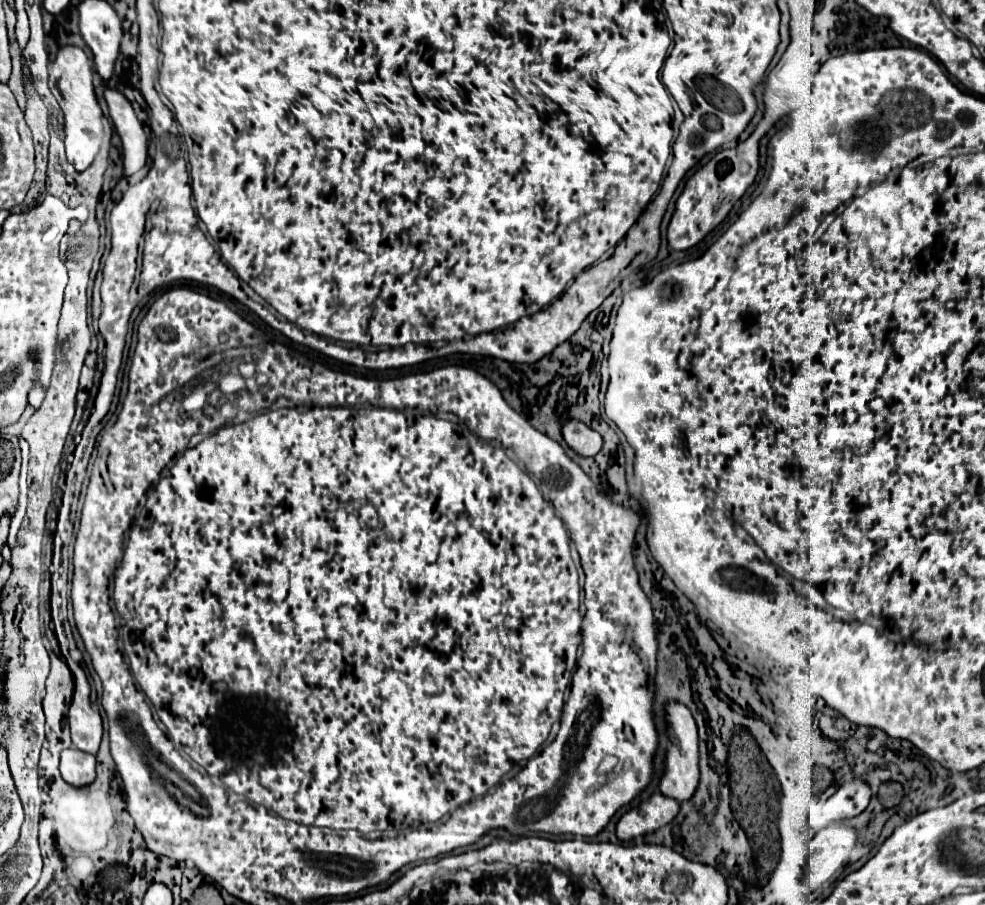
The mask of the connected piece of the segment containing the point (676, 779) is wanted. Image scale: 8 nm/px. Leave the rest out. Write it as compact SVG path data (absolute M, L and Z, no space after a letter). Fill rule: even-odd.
M668 704L668 724L670 724L670 748L666 752L666 772L660 780L660 792L676 802L686 802L696 792L700 782L700 768L698 768L698 732L696 722L690 710L682 704Z

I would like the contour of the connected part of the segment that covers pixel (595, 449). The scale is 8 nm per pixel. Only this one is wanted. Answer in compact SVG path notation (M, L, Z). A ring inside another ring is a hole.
M566 420L562 424L562 438L580 456L596 456L602 448L602 436L580 420Z

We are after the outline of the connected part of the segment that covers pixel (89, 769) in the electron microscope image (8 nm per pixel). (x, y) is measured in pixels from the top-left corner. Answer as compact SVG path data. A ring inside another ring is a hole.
M68 748L60 758L60 774L74 788L88 786L96 778L96 758L82 750Z

